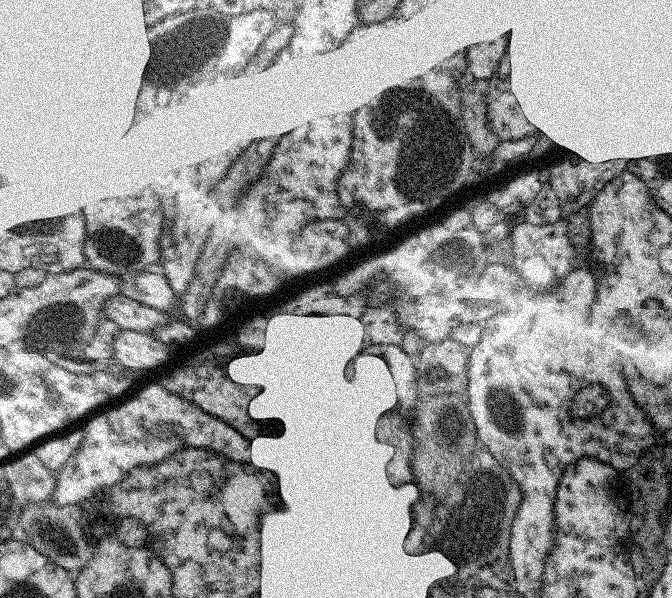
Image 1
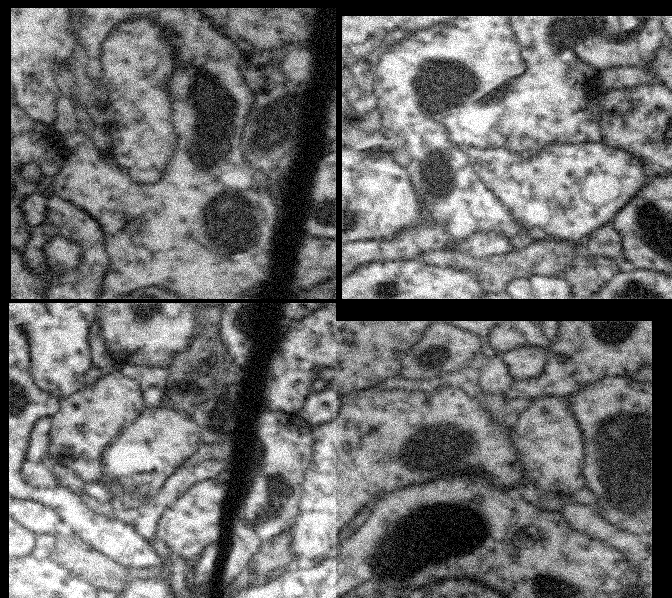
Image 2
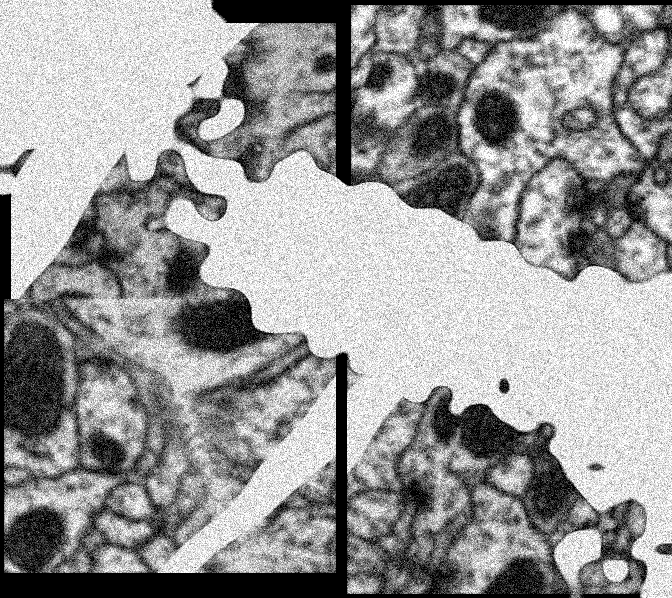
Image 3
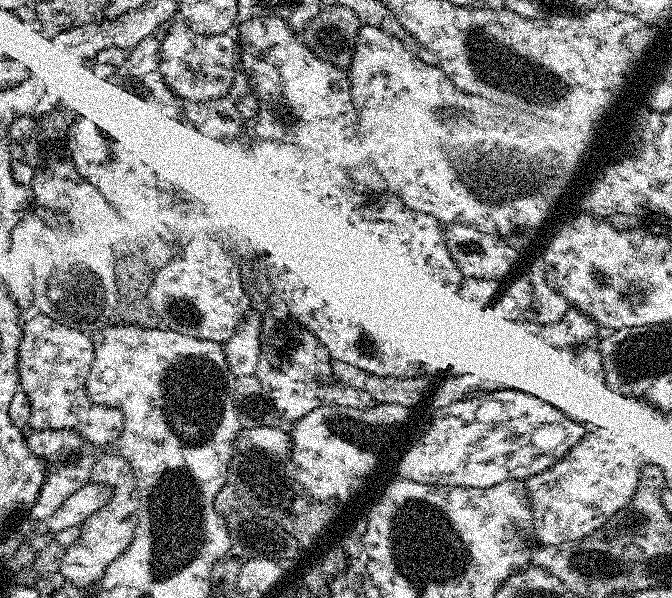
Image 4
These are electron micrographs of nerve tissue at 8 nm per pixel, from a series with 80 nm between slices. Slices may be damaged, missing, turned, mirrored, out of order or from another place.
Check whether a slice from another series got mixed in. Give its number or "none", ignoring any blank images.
none

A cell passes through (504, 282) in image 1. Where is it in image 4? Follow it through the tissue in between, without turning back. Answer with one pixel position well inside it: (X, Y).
(175, 388)

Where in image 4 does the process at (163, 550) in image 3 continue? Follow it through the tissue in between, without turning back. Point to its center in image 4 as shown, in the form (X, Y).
(479, 295)

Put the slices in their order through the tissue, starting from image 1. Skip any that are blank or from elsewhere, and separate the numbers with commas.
1, 3, 2, 4

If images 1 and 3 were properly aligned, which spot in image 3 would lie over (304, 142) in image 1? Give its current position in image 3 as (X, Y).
(327, 370)

